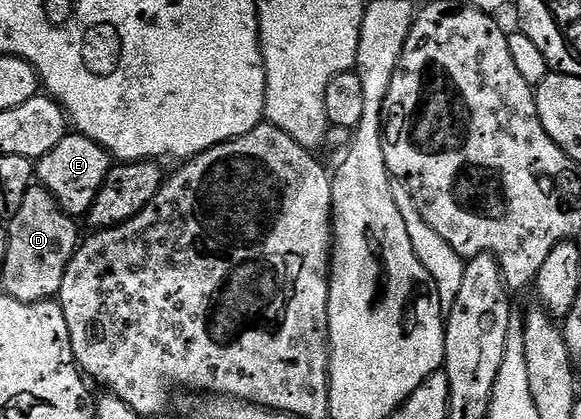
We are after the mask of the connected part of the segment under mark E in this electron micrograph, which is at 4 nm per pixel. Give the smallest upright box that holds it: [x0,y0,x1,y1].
[35,133,114,217]

